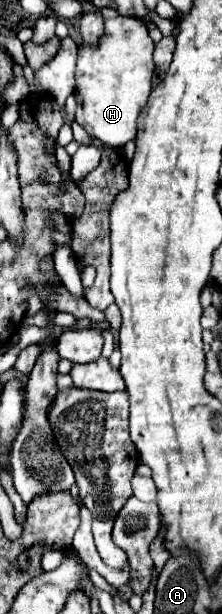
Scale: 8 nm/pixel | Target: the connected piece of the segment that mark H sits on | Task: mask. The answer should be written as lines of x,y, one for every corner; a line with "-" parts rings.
135,16
105,20
105,36
101,38
99,48
91,50
91,54
87,48
79,48
75,70
75,120
87,134
105,140
105,144
113,144
115,148
121,148
135,138
137,118
151,94
151,80
155,74
153,48
155,44
147,24

